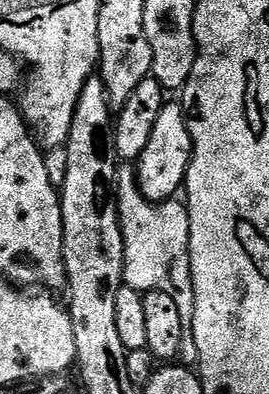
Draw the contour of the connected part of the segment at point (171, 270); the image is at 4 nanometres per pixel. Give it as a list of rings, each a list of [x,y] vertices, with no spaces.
[[[126,188],[121,195],[126,198],[126,208],[118,208],[120,226],[126,224],[124,248],[125,287],[143,294],[163,292],[169,294],[180,310],[180,318],[188,325],[196,310],[196,294],[192,286],[190,265],[190,215],[181,199],[155,202],[147,198],[139,188]]]

